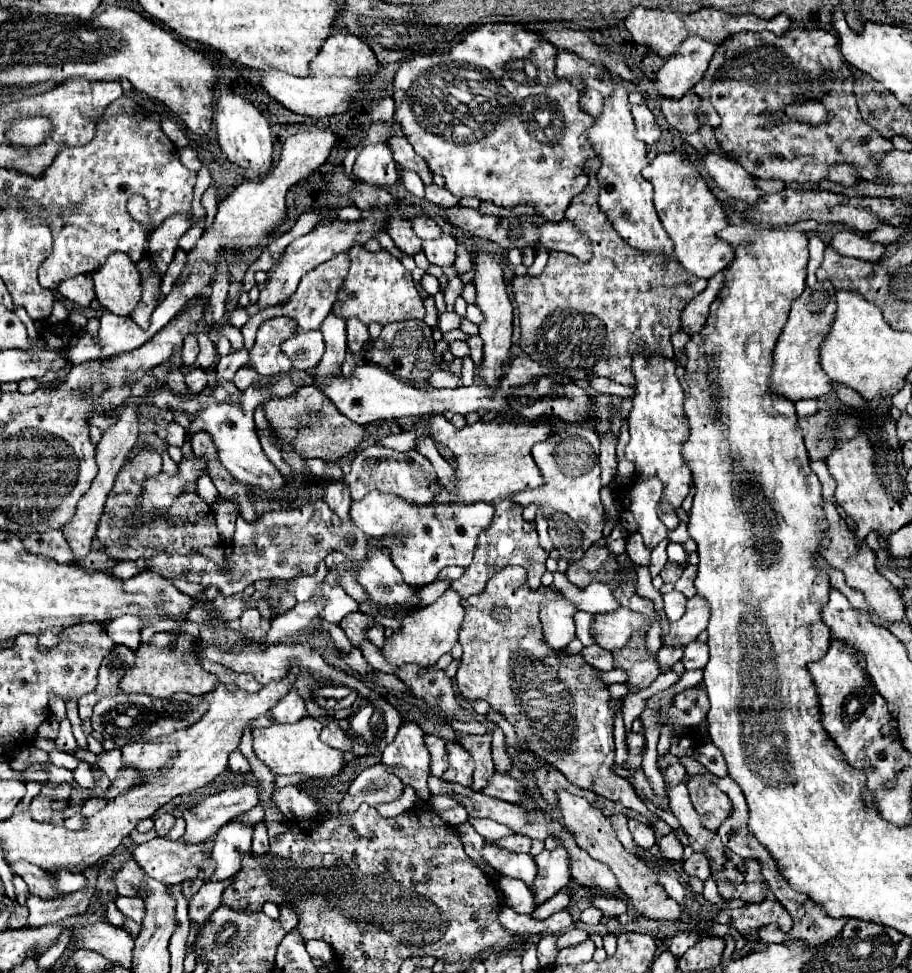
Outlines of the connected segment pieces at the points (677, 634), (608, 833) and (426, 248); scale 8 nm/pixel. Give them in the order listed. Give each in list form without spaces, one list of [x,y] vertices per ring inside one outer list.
[[[695,594],[691,600],[687,600],[687,612],[681,620],[671,622],[669,634],[663,638],[665,644],[673,646],[687,646],[691,640],[699,636],[699,632],[705,630],[705,624],[709,622],[709,608],[705,608],[705,602]]]
[[[561,790],[557,792],[557,796],[559,796],[559,808],[563,812],[563,820],[565,820],[563,824],[575,836],[577,846],[581,846],[593,860],[609,864],[611,872],[617,876],[617,884],[621,884],[621,890],[631,900],[633,908],[639,914],[643,914],[645,918],[673,920],[673,922],[679,920],[681,906],[673,898],[665,896],[665,890],[657,884],[657,880],[653,880],[653,876],[649,876],[651,870],[647,868],[647,864],[643,860],[639,860],[637,854],[625,852],[621,842],[615,838],[615,832],[613,832],[609,820],[581,796],[573,796],[573,794],[561,792]]]
[[[441,236],[439,240],[423,240],[423,252],[431,264],[451,266],[457,258],[457,242],[453,236]]]

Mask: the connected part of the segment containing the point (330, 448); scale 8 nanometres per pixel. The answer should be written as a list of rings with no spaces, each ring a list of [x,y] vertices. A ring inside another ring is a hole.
[[[303,386],[289,398],[273,398],[265,402],[265,416],[271,422],[275,434],[289,442],[303,458],[337,462],[339,458],[349,456],[365,436],[365,426],[357,426],[355,422],[345,418],[315,386]]]

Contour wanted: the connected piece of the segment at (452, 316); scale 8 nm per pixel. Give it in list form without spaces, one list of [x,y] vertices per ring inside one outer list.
[[[445,312],[445,314],[441,314],[439,316],[439,330],[441,332],[449,332],[449,330],[457,330],[457,328],[461,328],[461,322],[463,322],[463,318],[459,316],[459,314],[455,314],[455,312]]]

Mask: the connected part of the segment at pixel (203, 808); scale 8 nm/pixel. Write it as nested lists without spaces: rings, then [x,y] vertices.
[[[241,786],[207,796],[201,804],[183,812],[183,818],[187,822],[183,840],[187,844],[205,842],[209,836],[215,836],[223,824],[255,808],[257,802],[259,802],[257,786]]]

